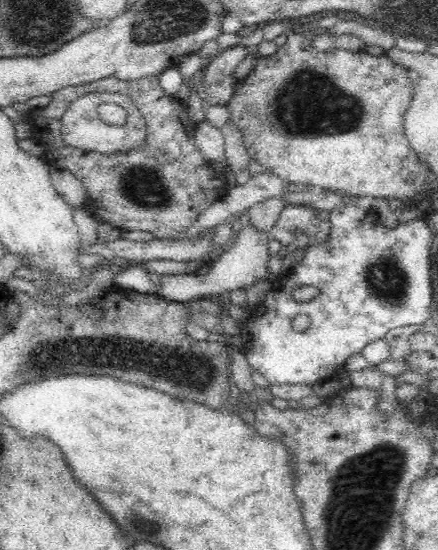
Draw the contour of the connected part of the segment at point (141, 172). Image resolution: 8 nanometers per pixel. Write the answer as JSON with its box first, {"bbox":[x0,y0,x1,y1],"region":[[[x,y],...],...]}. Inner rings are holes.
{"bbox":[25,75,228,239],"region":[[[145,75],[137,80],[119,80],[115,77],[99,78],[99,80],[85,82],[65,89],[56,90],[49,97],[45,107],[25,111],[28,122],[31,123],[35,136],[40,144],[45,145],[45,160],[51,166],[65,169],[75,175],[86,188],[86,198],[95,200],[95,214],[101,220],[109,222],[115,228],[123,230],[141,230],[151,234],[155,239],[173,239],[183,234],[198,218],[199,215],[211,206],[215,200],[221,198],[228,189],[224,174],[216,169],[193,143],[195,123],[189,118],[186,102],[176,97],[167,95],[160,87],[157,76]],[[85,93],[119,93],[127,96],[145,119],[145,140],[139,148],[131,148],[127,152],[113,152],[113,154],[95,153],[94,150],[83,150],[65,144],[62,138],[62,119],[69,104]]]}

